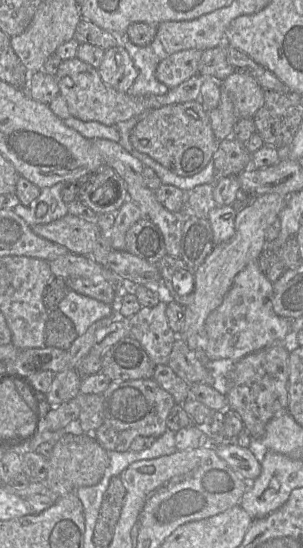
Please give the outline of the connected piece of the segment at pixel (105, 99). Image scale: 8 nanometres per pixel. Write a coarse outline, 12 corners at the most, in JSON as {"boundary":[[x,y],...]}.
{"boundary":[[77,57],[55,74],[69,113],[112,126],[200,99],[195,74],[163,95],[132,96]]}

